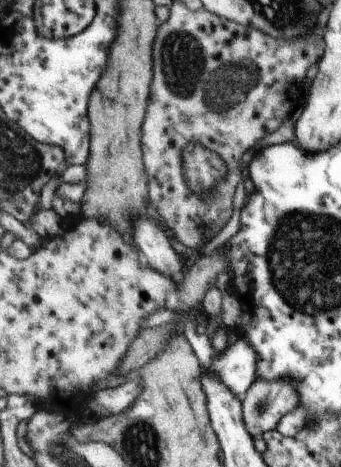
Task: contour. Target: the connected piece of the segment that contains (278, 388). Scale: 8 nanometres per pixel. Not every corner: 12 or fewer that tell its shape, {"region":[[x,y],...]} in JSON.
{"region":[[257,379],[244,419],[262,443],[302,404],[297,379]]}

